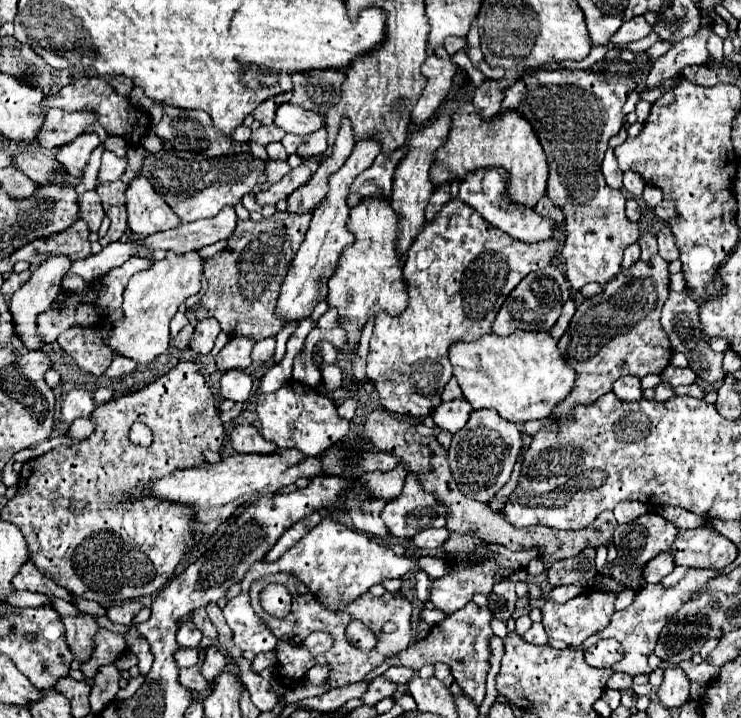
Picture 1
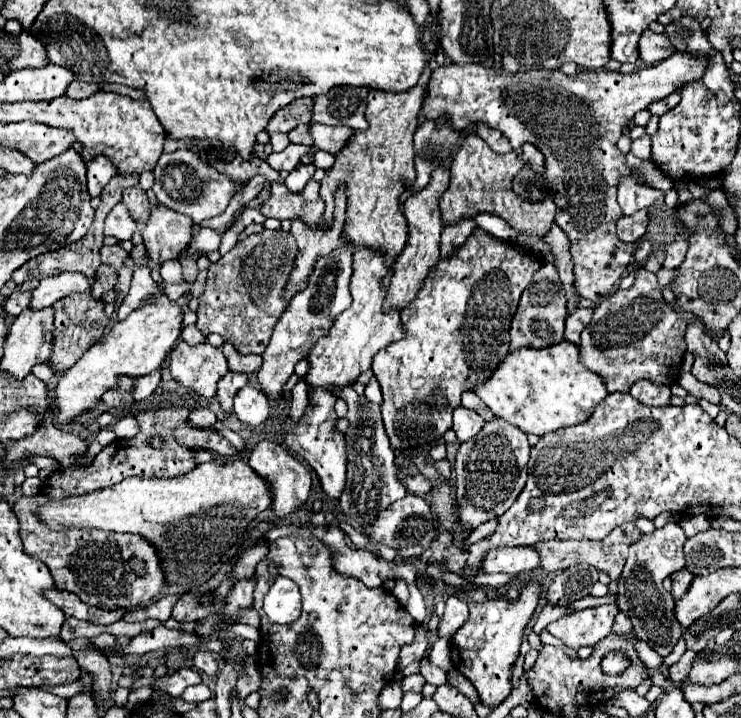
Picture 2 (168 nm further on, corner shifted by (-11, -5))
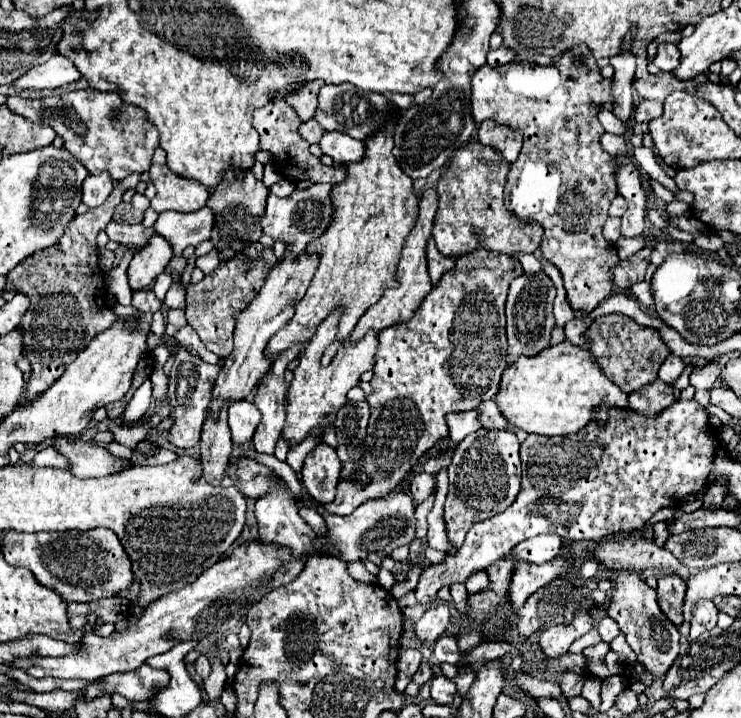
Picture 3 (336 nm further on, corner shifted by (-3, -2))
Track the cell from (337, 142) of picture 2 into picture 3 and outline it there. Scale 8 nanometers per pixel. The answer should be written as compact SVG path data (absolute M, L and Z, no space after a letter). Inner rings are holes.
M327 132L323 134L319 142L323 154L331 156L339 164L349 164L349 162L359 162L365 156L365 144L339 132Z

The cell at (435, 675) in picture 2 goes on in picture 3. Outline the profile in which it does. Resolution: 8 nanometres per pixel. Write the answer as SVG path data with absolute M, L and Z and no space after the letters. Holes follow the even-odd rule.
M407 648L401 652L399 660L397 660L397 668L399 668L399 674L397 674L395 688L397 692L403 693L409 682L411 682L411 676L419 670L419 664L421 664L421 652L413 650L413 648Z

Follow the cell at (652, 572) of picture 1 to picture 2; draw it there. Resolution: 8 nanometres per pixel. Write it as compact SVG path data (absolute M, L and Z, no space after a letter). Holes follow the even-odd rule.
M687 569L675 571L675 573L671 575L671 581L673 581L673 597L675 597L675 599L679 599L679 597L687 591L689 583L693 581L693 573L689 573Z

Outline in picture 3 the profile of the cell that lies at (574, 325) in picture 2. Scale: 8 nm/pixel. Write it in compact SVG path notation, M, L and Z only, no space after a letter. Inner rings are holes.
M575 316L571 322L567 322L565 326L565 336L567 342L575 344L575 346L585 346L585 332L591 326L593 318L589 316Z

